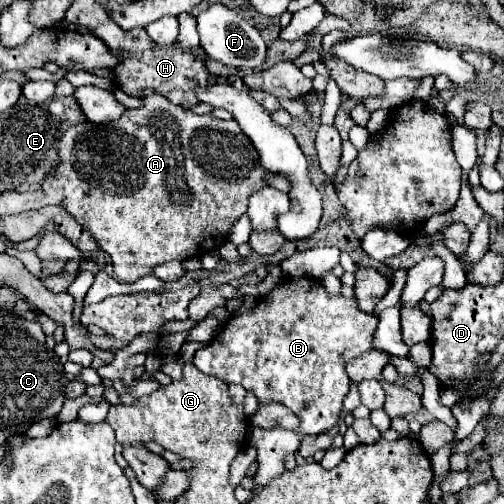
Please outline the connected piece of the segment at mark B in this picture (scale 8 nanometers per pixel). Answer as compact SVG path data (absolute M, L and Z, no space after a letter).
M285 278L267 294L269 302L258 302L253 310L233 316L209 346L195 352L193 364L227 384L241 384L255 394L259 404L279 402L293 410L301 420L299 432L249 430L249 446L257 450L259 468L253 476L253 498L275 478L275 466L287 454L295 454L301 436L317 436L331 430L341 414L343 398L349 394L351 380L345 364L371 350L377 318L357 308L357 302L345 296L331 296L311 278Z

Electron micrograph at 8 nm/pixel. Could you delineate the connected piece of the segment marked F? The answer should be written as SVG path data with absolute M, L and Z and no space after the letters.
M213 4L197 16L197 30L201 36L201 48L211 60L217 60L225 66L235 66L239 70L259 70L267 56L267 46L261 34L233 8L223 4Z

